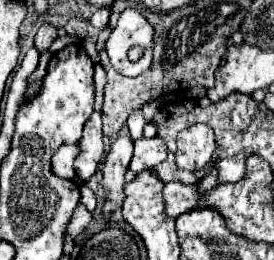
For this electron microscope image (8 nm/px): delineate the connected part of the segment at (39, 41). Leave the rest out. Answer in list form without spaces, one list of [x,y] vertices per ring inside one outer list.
[[[43,24],[35,34],[35,46],[39,52],[49,50],[51,42],[57,38],[57,28],[53,24]]]

